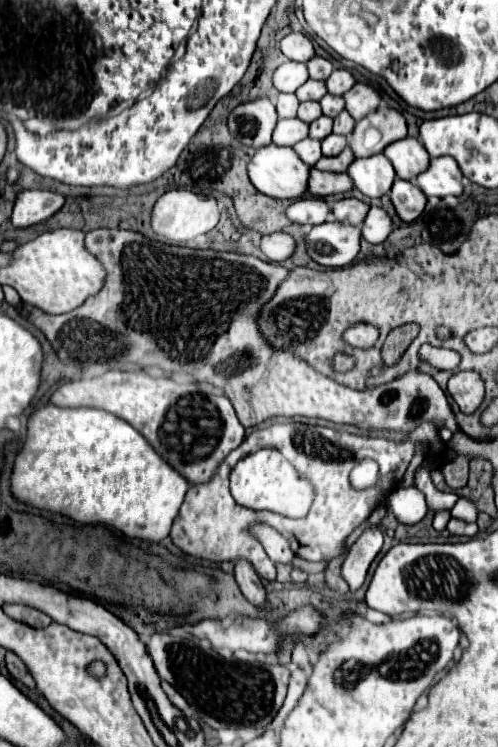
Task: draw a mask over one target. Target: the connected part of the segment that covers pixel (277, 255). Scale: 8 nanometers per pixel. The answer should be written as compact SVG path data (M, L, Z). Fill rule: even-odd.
M280 231L280 233L272 233L272 235L264 235L260 249L270 261L280 263L280 261L292 257L292 253L296 251L296 241L292 235Z

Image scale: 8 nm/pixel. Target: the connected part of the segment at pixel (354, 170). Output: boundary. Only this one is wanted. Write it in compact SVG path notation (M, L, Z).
M374 155L356 159L348 167L348 175L352 177L356 189L360 189L368 197L382 197L390 191L394 183L394 167L386 159L386 155Z

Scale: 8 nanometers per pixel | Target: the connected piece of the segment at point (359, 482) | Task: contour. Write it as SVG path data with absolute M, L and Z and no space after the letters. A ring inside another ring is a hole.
M362 459L350 473L350 483L354 489L370 489L374 485L378 485L380 475L378 475L378 465L376 461L370 459Z

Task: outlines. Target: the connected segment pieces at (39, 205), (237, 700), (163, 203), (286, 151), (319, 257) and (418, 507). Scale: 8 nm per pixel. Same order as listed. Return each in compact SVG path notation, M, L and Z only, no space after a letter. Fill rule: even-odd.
M24 189L16 197L16 205L10 221L14 227L30 227L40 221L46 221L62 205L64 205L64 197L56 191Z
M154 633L152 635L152 639L148 643L148 655L152 657L152 663L154 663L156 673L160 675L160 679L174 685L180 691L180 695L198 711L200 719L204 723L208 723L210 727L214 727L214 729L220 729L220 727L254 727L254 729L262 729L276 717L276 713L282 707L284 697L286 697L290 671L288 671L288 667L284 667L280 663L276 663L276 665L272 665L272 663L252 665L248 661L224 659L222 655L218 655L210 647L206 651L194 641L188 641L188 639L182 639L182 637L172 637L168 633Z
M170 189L154 205L152 229L158 235L162 235L168 243L186 245L188 241L196 239L198 235L204 235L210 229L214 229L218 219L220 219L220 209L212 195L200 195L190 189Z
M266 145L258 149L248 165L248 175L252 185L274 199L300 199L306 193L308 179L310 179L310 165L306 165L292 147L278 147L278 145Z
M328 221L312 227L306 233L306 251L316 263L324 267L346 267L360 253L360 241L360 227Z
M398 487L388 497L388 507L400 523L418 523L426 517L426 497L416 487Z

